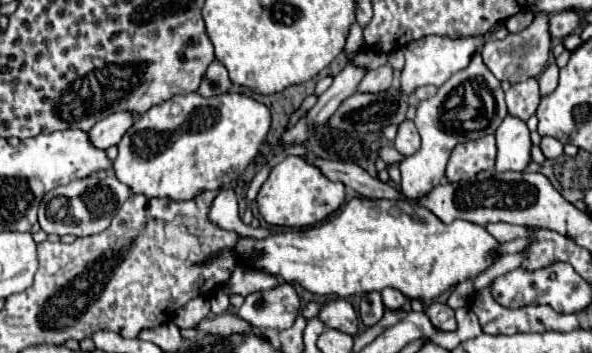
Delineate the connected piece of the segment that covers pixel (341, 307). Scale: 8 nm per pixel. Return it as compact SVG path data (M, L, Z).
M332 299L322 303L318 319L332 329L340 329L348 335L356 335L358 331L358 315L354 307L344 299Z

